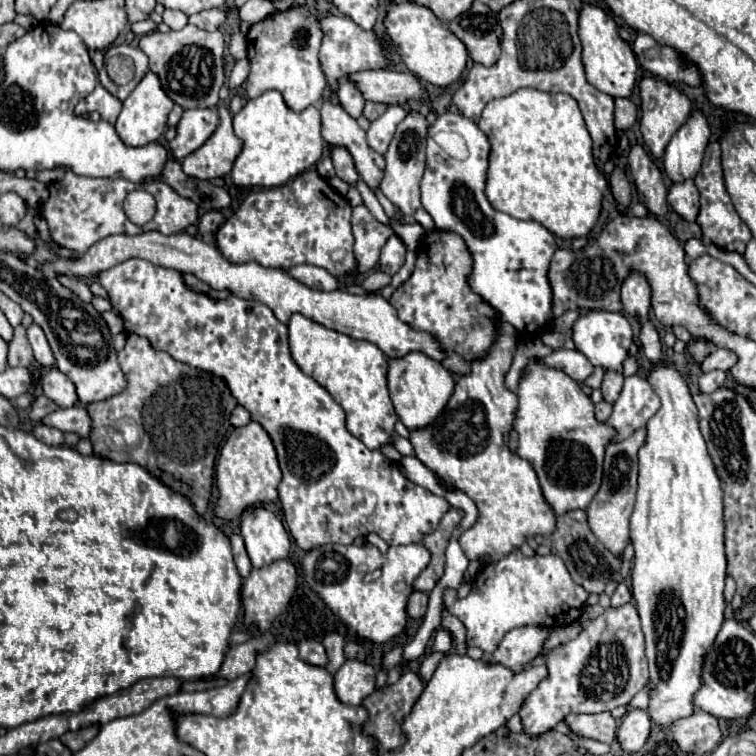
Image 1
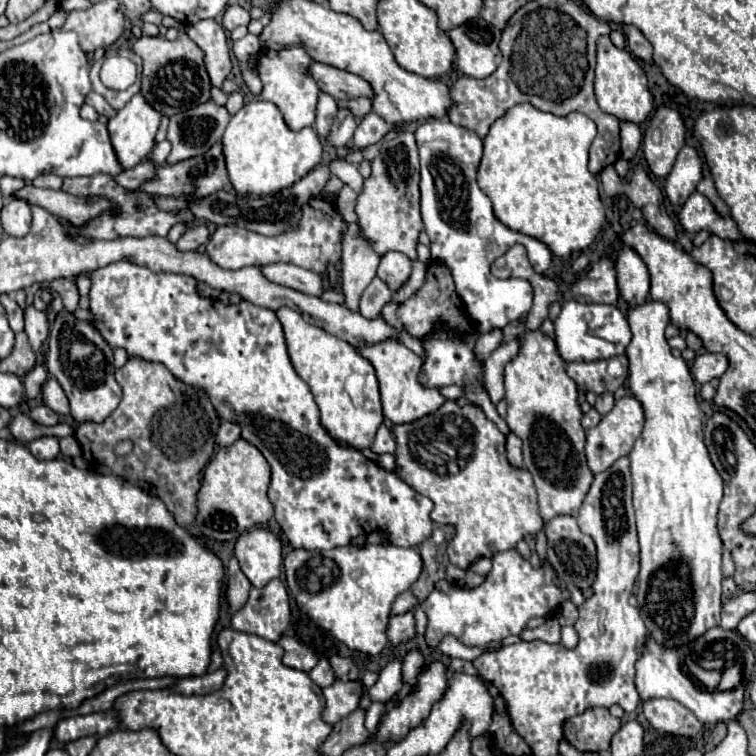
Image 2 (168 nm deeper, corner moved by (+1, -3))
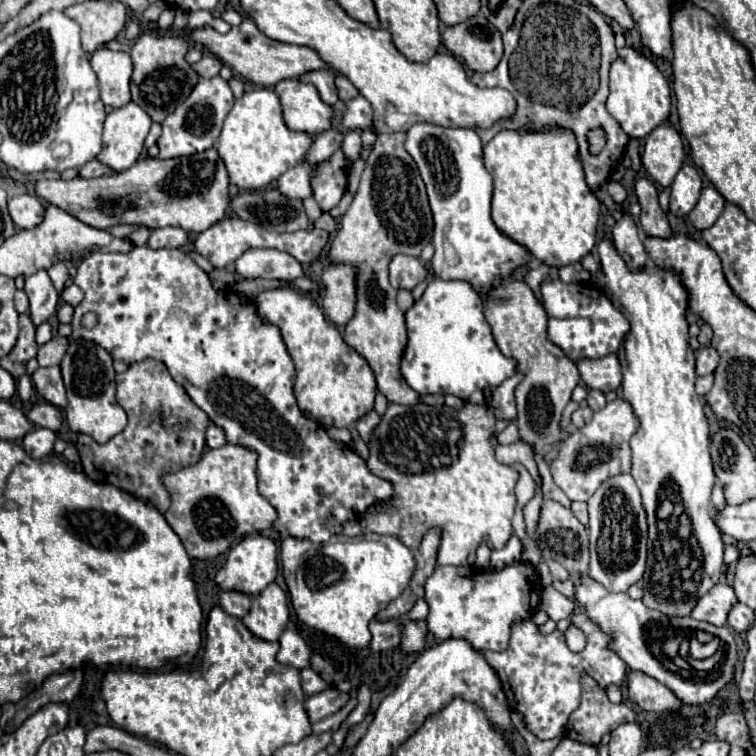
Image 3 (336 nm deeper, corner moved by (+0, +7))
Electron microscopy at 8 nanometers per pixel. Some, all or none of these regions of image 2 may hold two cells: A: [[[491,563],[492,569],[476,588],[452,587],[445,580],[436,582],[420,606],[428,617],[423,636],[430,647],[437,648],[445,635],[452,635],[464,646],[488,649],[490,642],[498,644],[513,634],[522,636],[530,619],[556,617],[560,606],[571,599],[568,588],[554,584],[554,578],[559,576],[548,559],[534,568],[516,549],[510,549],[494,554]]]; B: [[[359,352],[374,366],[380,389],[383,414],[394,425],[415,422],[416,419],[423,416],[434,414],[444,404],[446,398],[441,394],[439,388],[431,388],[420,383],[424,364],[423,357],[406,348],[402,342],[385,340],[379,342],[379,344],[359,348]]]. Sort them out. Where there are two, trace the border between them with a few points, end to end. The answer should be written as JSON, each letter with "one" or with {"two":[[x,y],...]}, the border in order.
{"A":"one","B":"one"}

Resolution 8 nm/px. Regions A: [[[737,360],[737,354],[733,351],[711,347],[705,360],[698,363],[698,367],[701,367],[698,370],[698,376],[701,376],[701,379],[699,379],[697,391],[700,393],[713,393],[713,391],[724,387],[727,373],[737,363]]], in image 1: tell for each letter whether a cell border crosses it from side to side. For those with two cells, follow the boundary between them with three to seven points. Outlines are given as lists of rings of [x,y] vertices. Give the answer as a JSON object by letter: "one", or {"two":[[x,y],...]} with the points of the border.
{"A":{"two":[[727,372],[714,369],[699,373]]}}

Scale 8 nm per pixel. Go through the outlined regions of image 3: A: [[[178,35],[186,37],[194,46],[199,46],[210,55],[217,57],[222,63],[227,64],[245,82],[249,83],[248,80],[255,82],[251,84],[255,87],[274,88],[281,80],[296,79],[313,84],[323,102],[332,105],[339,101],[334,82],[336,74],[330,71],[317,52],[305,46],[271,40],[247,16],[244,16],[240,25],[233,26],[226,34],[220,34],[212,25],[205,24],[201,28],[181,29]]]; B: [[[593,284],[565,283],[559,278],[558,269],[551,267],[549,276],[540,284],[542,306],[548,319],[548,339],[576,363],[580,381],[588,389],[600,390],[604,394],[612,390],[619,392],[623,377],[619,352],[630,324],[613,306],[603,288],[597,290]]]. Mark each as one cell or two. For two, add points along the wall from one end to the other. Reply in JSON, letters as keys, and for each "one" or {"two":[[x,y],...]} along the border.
{"A":{"two":[[329,71],[321,68],[313,69],[306,71],[296,79]]},"B":{"two":[[618,354],[609,353],[596,359],[584,357],[576,363]]}}

